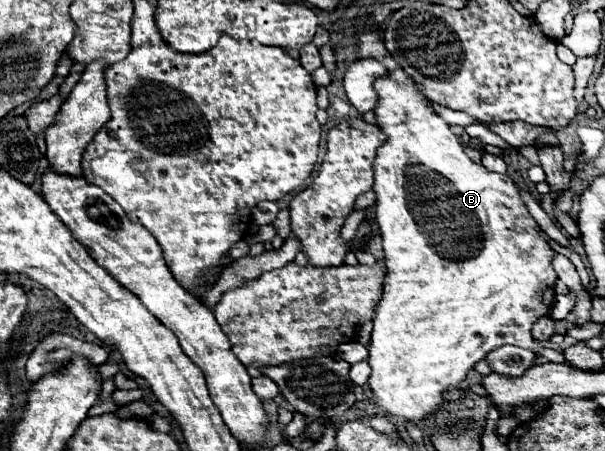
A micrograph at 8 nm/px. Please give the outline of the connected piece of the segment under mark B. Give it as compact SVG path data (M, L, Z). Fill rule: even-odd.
M358 17L356 19L356 35L358 35L358 57L374 57L378 61L382 61L390 75L384 79L378 79L376 91L380 95L378 105L374 109L376 119L380 129L388 135L386 143L382 145L382 149L378 149L378 157L374 161L374 191L376 191L376 223L384 241L384 263L386 263L386 279L384 279L384 287L382 287L382 299L376 307L376 315L374 315L374 331L372 331L372 343L370 343L370 367L372 367L372 375L370 375L370 387L374 393L374 403L378 407L382 407L382 411L386 415L398 415L404 417L408 421L424 421L428 415L432 415L442 403L442 391L446 387L452 387L460 381L466 379L468 371L474 367L474 363L478 363L480 359L486 357L486 353L490 353L490 349L498 349L502 345L516 345L516 347L528 347L540 355L544 355L548 361L552 363L562 363L564 357L562 353L553 349L540 349L540 343L532 339L532 325L544 317L550 315L554 301L556 301L556 293L554 293L554 283L558 279L554 267L552 267L552 259L554 259L554 249L550 247L548 239L542 235L542 229L538 227L538 223L534 221L534 217L528 213L522 197L520 197L520 189L518 185L508 177L508 175L498 175L488 171L484 165L474 163L462 149L458 137L450 131L448 123L442 121L442 117L438 117L430 105L428 99L422 97L422 93L418 93L418 87L410 81L410 77L406 77L402 73L402 69L398 69L396 61L390 57L390 53L386 51L386 47L382 45L382 37L378 33L378 27L366 27L368 17Z

